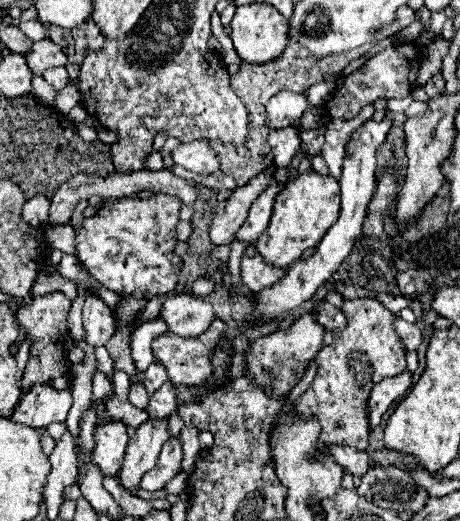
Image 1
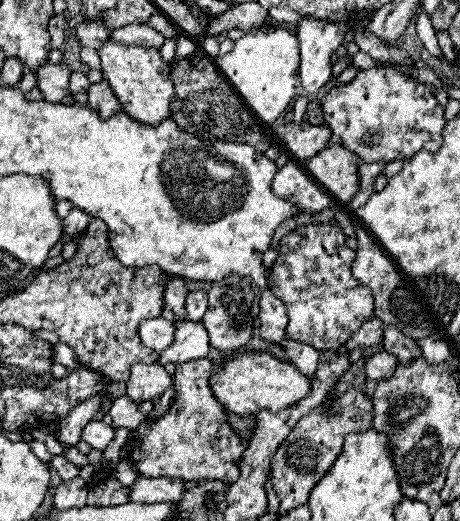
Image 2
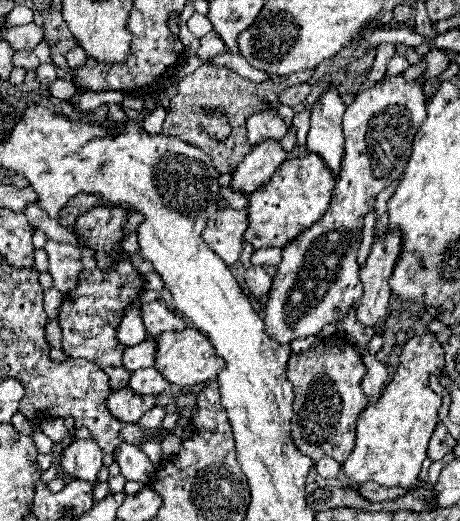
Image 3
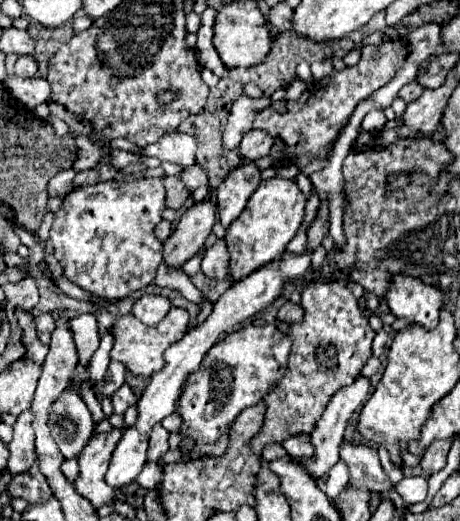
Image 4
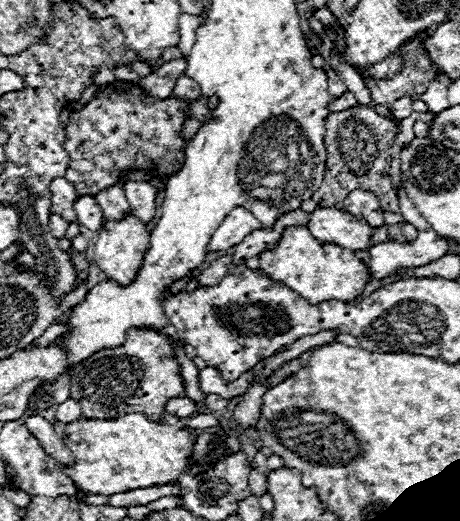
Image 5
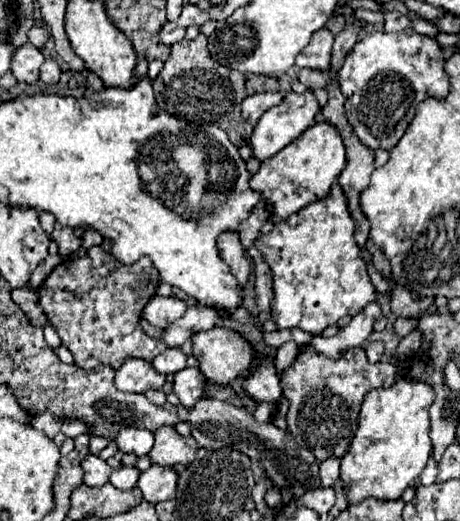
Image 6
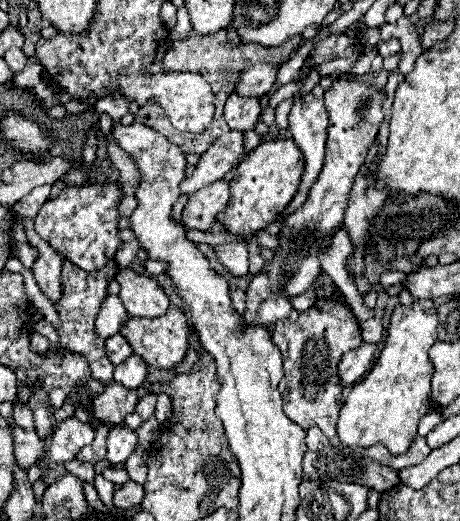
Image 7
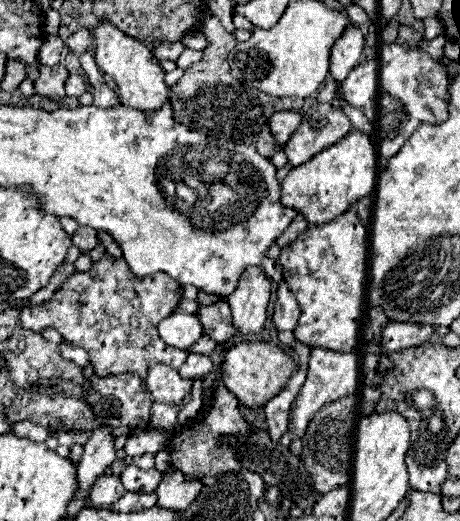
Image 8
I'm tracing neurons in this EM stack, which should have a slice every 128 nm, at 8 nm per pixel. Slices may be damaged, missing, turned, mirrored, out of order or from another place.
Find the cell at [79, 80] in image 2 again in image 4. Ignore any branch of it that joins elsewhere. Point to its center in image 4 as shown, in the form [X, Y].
[26, 67]

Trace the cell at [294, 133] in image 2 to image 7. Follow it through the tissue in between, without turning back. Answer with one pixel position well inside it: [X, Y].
[228, 152]

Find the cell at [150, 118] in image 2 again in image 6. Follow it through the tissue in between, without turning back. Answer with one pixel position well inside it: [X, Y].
[106, 50]

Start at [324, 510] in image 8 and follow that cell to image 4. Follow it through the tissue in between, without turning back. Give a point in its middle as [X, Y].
[301, 448]

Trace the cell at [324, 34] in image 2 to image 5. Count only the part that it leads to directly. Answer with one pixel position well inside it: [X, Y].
[386, 258]

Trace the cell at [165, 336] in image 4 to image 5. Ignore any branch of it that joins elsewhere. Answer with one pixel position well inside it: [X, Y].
[119, 250]

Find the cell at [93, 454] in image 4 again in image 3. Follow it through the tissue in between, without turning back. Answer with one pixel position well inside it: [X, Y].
[125, 404]

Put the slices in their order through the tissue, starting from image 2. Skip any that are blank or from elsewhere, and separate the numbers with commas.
2, 8, 6, 5, 3, 7, 1, 4

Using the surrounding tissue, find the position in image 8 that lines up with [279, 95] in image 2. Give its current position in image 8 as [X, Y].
[308, 77]

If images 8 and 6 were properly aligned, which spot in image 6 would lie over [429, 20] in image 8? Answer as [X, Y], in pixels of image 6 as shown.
[427, 0]

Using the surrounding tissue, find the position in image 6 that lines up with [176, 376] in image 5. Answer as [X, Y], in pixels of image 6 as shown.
[341, 346]

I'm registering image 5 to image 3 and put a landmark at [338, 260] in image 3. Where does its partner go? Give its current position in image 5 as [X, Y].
[269, 330]

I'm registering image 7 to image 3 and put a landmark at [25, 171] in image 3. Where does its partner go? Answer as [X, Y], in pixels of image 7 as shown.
[5, 160]

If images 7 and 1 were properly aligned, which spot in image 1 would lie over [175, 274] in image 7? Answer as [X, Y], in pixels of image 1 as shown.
[219, 296]

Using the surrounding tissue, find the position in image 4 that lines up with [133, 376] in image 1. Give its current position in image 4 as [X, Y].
[102, 369]

